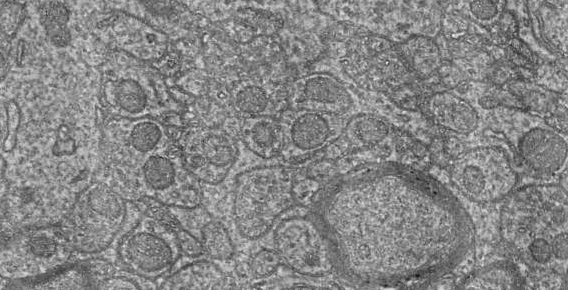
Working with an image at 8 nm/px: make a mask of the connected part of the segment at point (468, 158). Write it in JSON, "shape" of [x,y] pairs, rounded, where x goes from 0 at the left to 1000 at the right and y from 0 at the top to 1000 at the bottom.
{"shape":[[[870,507],[840,510],[820,521],[790,572],[796,628],[824,679],[840,697],[880,690],[901,666],[910,603],[900,583],[891,531]]]}

